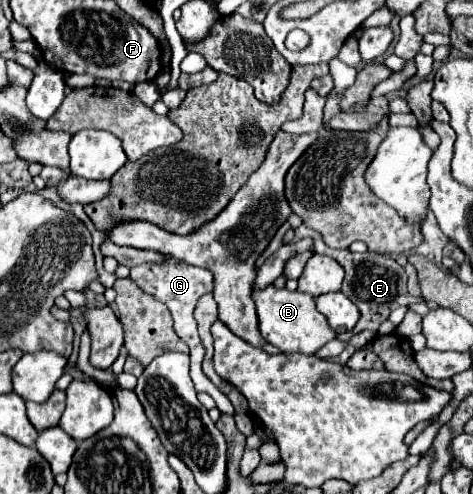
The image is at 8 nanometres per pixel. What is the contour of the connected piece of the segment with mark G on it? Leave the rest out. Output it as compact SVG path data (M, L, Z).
M163 255L163 261L161 263L143 263L139 267L131 267L131 275L129 275L139 289L143 289L145 293L157 297L161 303L167 305L167 309L171 311L173 315L173 321L175 321L175 333L189 345L189 357L191 357L191 379L193 379L193 385L195 385L195 391L197 393L209 393L215 403L217 403L217 409L221 413L229 413L233 415L233 405L229 403L229 399L205 377L205 373L201 371L201 361L203 361L203 355L205 355L205 349L201 345L201 339L197 335L197 321L193 317L193 309L195 309L195 303L199 297L203 297L205 293L211 293L213 291L213 273L203 269L203 267L197 267L197 265L187 265L171 255Z

